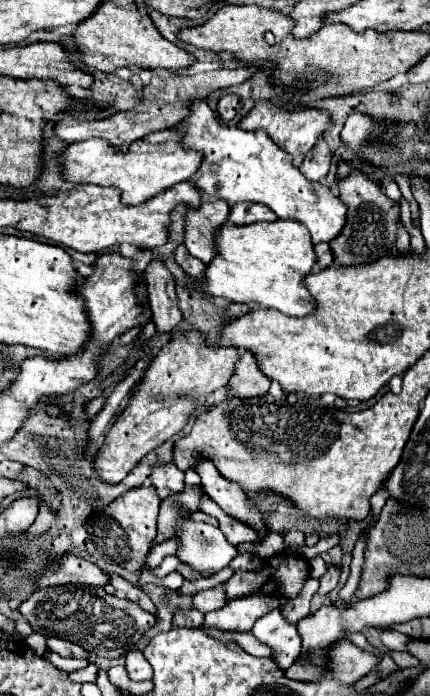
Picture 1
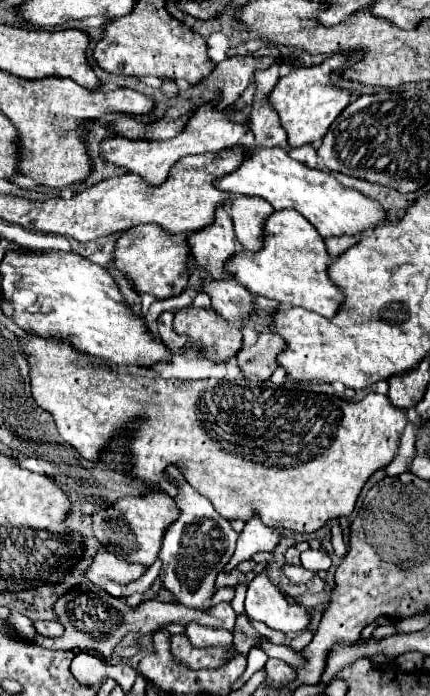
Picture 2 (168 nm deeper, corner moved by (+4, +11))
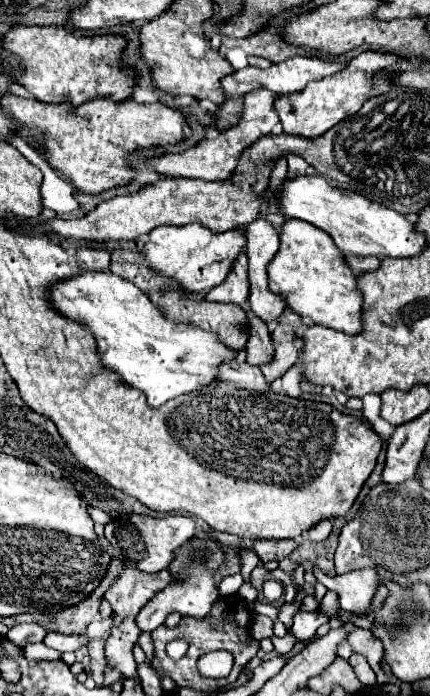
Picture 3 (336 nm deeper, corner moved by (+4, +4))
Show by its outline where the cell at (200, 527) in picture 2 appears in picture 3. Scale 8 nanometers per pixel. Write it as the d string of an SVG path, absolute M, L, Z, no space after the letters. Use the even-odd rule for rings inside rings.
M213 529L199 531L191 541L187 541L181 549L175 551L173 561L167 567L171 571L171 583L169 587L157 591L157 595L137 615L139 629L151 633L157 627L161 627L171 613L179 613L181 617L205 619L213 603L219 599L219 587L215 581L215 573L223 563L225 563L225 551L217 539L217 531Z

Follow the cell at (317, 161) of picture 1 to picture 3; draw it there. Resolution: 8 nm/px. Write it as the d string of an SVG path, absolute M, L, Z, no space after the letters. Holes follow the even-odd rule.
M289 153L289 155L287 155L287 163L289 163L289 173L287 173L287 177L297 177L297 175L317 175L317 171L313 171L313 167L311 167L305 159L301 159L299 155Z

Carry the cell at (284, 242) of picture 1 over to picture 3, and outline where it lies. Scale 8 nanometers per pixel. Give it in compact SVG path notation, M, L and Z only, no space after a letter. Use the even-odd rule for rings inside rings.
M287 219L281 225L281 233L279 233L279 251L273 257L273 261L269 263L269 289L275 295L281 295L287 303L287 307L291 311L295 311L297 315L305 315L311 317L313 323L335 329L335 331L343 331L347 335L355 335L361 331L361 303L363 297L355 285L355 275L353 271L345 265L345 257L341 255L341 251L335 247L333 239L329 239L329 235L305 221L299 219Z

